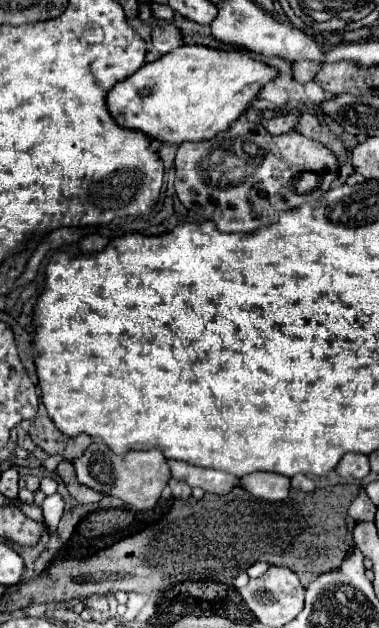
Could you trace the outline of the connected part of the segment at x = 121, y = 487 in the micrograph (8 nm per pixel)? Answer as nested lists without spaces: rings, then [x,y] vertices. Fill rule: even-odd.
[[[94,440],[84,452],[84,456],[74,460],[74,468],[80,484],[106,496],[116,496],[132,510],[152,508],[158,502],[164,486],[172,478],[168,462],[160,450],[128,452],[124,458],[120,458],[106,444],[100,444],[100,440]]]

